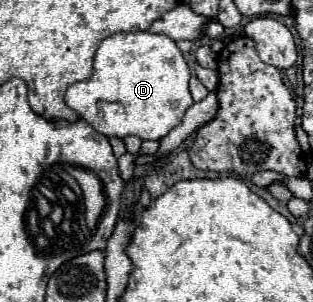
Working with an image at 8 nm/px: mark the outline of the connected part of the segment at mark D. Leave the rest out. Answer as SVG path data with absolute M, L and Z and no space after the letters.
M136 31L136 33L116 33L108 39L104 39L94 55L94 73L88 81L74 83L66 91L66 105L74 109L88 125L94 127L94 131L106 135L106 137L128 137L136 135L140 139L162 139L170 129L174 129L180 121L186 109L194 103L188 91L188 79L190 71L188 65L176 47L176 43L166 35L152 35L148 31Z

